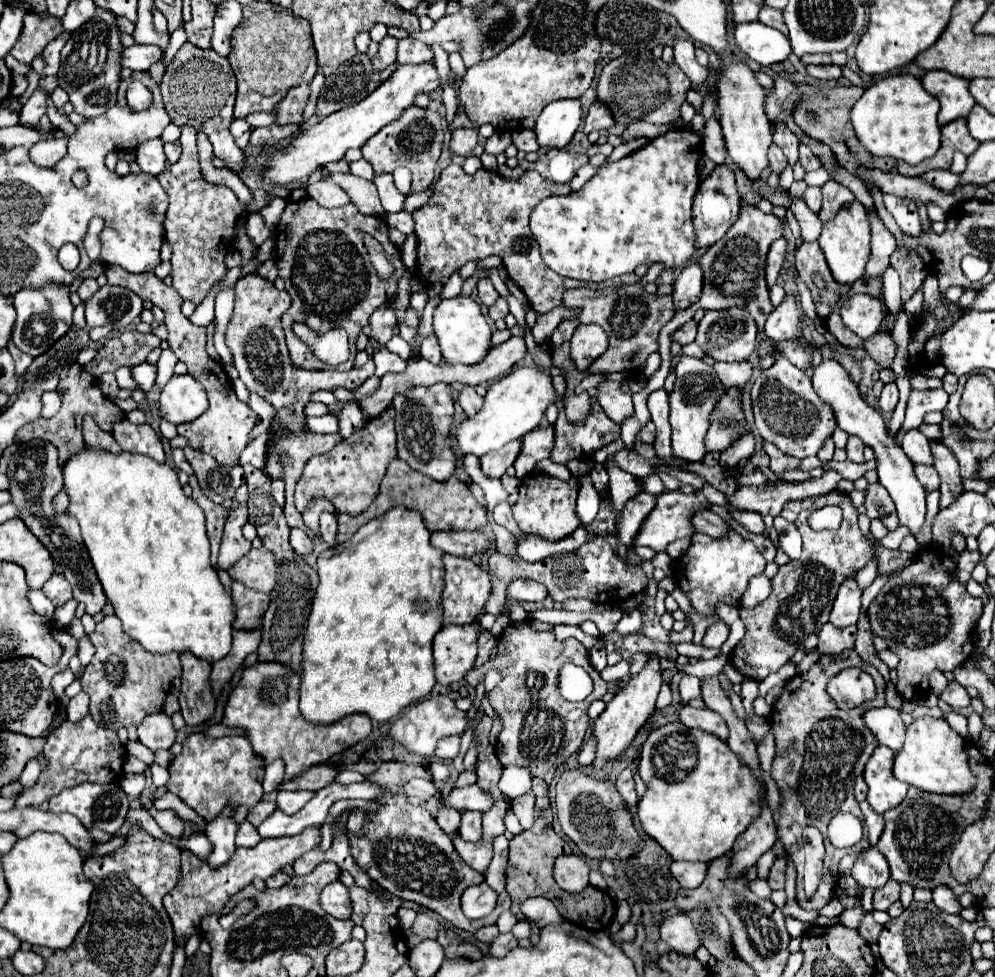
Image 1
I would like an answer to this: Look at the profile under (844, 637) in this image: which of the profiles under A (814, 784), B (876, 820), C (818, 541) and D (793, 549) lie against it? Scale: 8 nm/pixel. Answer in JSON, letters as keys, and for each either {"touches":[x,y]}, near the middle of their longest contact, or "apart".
{"A":{"touches":[837,653]},"B":"apart","C":{"touches":[818,633]},"D":"apart"}

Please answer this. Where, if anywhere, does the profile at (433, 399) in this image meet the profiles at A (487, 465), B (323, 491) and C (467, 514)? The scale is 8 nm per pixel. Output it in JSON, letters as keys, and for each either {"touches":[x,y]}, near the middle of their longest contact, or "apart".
{"A":"apart","B":{"touches":[395,430]},"C":{"touches":[422,471]}}

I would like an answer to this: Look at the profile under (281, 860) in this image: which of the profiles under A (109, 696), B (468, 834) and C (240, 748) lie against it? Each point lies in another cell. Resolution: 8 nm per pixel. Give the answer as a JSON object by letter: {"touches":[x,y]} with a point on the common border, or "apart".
{"A":"apart","B":"apart","C":"apart"}

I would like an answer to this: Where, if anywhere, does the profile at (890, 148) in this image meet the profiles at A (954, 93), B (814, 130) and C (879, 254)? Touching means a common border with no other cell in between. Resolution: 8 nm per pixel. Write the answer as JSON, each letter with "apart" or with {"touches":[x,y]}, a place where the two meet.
{"A":{"touches":[935,97]},"B":{"touches":[856,135]},"C":"apart"}

